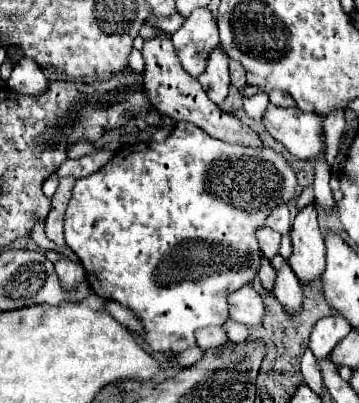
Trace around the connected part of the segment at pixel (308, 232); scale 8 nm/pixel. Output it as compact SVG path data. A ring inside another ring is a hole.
M314 205L304 207L296 215L290 231L292 255L288 257L288 265L298 275L298 281L302 285L318 279L324 271L326 247L324 247L324 239L320 235L316 217L318 215Z

